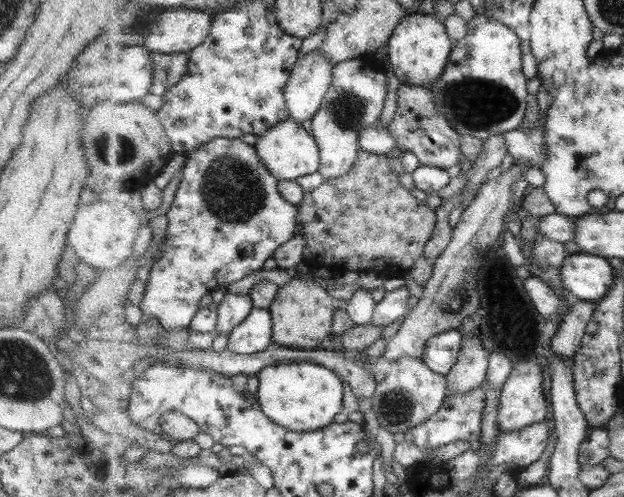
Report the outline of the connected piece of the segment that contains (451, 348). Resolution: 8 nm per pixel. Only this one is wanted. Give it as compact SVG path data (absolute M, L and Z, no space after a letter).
M452 329L432 337L427 343L423 361L436 373L447 376L459 361L466 334Z

